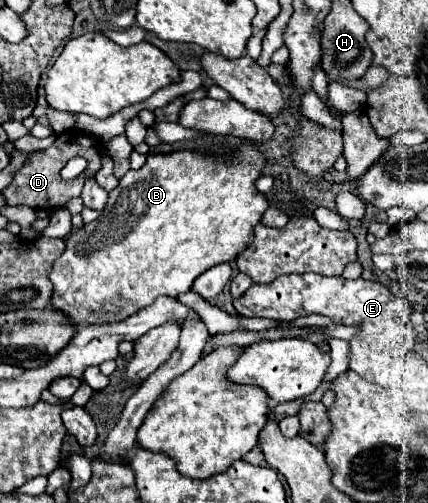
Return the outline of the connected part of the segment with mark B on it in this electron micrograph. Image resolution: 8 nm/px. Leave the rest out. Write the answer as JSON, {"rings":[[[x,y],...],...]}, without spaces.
{"rings":[[[241,140],[241,144],[235,150],[225,152],[225,154],[207,154],[207,152],[195,152],[195,150],[177,150],[177,152],[169,152],[169,154],[149,154],[147,162],[143,164],[143,168],[129,170],[119,180],[119,186],[109,192],[107,206],[99,214],[97,222],[93,220],[93,222],[85,224],[81,230],[75,230],[69,238],[65,238],[65,246],[67,248],[57,258],[57,262],[53,264],[53,270],[51,270],[51,282],[55,286],[53,288],[53,300],[51,300],[53,306],[57,310],[65,312],[73,320],[73,324],[77,324],[77,326],[83,326],[83,324],[105,324],[105,322],[119,322],[119,320],[129,318],[137,310],[141,310],[145,306],[151,306],[157,296],[163,296],[163,294],[165,296],[179,296],[181,292],[191,290],[191,286],[193,286],[197,276],[201,276],[211,266],[235,260],[253,242],[253,230],[259,224],[261,214],[265,212],[265,206],[267,206],[267,198],[255,186],[255,182],[263,176],[265,164],[267,164],[267,158],[249,140]]]}

